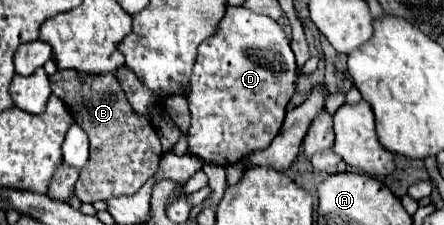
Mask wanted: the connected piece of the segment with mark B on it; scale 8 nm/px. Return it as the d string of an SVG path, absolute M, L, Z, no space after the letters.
M58 70L50 76L52 94L58 96L78 126L90 138L90 160L76 182L76 196L82 202L132 196L156 172L162 158L162 144L146 116L134 114L118 78L114 74L78 74L76 70Z

